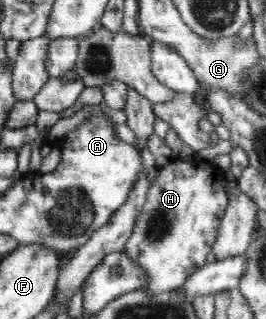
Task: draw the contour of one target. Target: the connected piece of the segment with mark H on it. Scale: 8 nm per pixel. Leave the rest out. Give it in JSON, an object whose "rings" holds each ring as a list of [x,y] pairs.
{"rings":[[[197,154],[193,159],[175,158],[166,167],[158,168],[154,183],[149,186],[141,213],[136,217],[134,230],[125,246],[125,254],[133,258],[147,274],[147,283],[141,291],[159,295],[171,289],[181,288],[188,277],[207,263],[207,255],[217,239],[229,198],[225,192],[227,179],[224,171],[215,167],[212,161],[201,161]]]}

